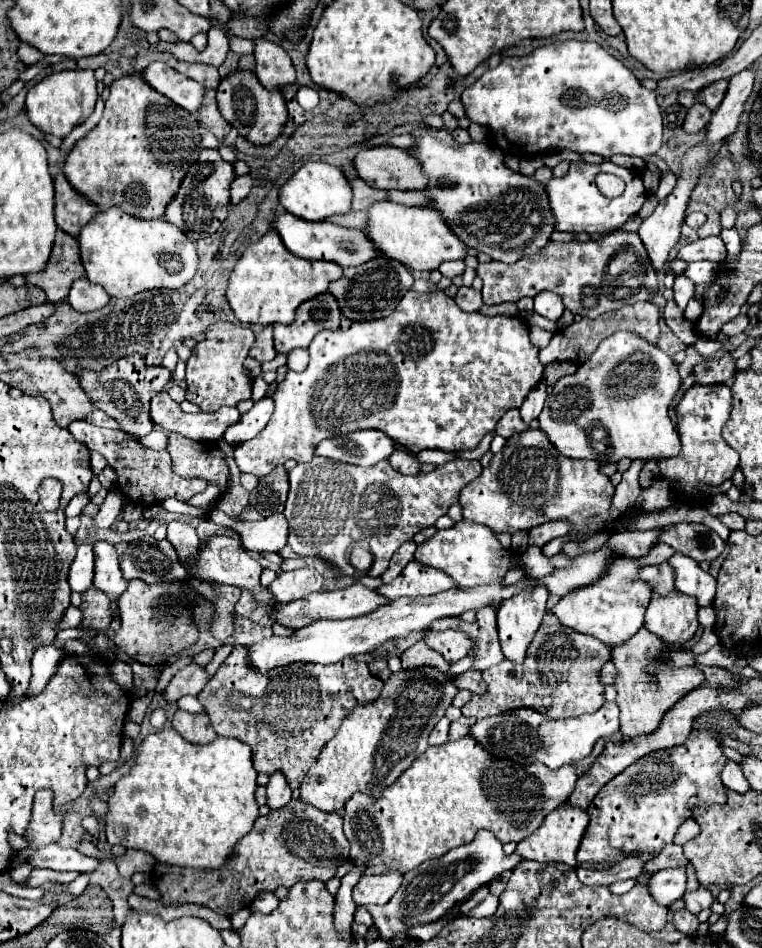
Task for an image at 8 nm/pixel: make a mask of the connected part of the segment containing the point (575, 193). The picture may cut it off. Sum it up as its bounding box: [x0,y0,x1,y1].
[545,161,647,233]

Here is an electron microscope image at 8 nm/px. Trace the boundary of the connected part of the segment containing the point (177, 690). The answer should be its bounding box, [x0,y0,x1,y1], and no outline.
[165,663,209,703]

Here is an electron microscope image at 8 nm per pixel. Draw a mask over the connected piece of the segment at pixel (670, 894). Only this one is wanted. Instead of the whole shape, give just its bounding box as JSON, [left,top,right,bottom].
[649,865,687,907]

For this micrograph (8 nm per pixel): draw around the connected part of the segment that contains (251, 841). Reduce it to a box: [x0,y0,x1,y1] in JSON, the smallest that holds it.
[157,799,349,917]

